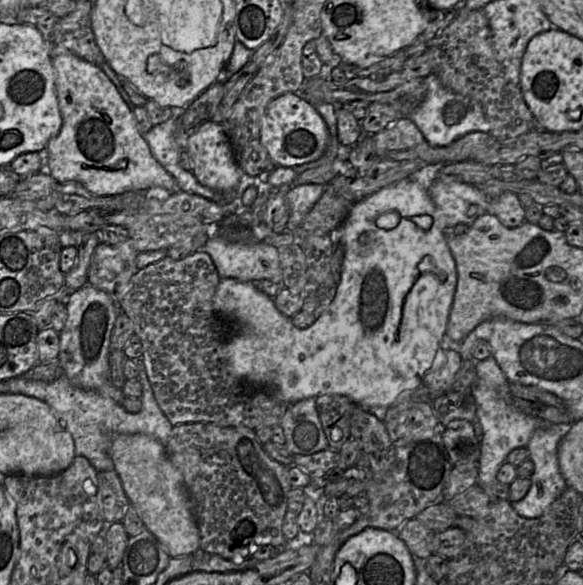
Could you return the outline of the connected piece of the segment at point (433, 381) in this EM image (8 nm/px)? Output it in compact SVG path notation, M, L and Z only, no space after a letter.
M439 348L432 368L423 377L422 386L428 388L435 397L449 392L462 363L459 352Z

